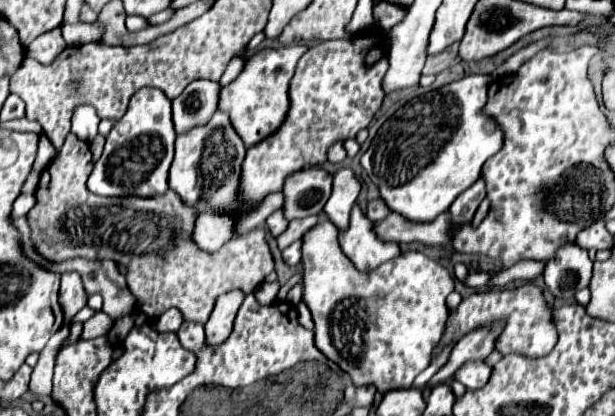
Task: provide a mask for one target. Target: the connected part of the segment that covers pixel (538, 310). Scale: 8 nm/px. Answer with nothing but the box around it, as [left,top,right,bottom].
[434,285,558,357]

